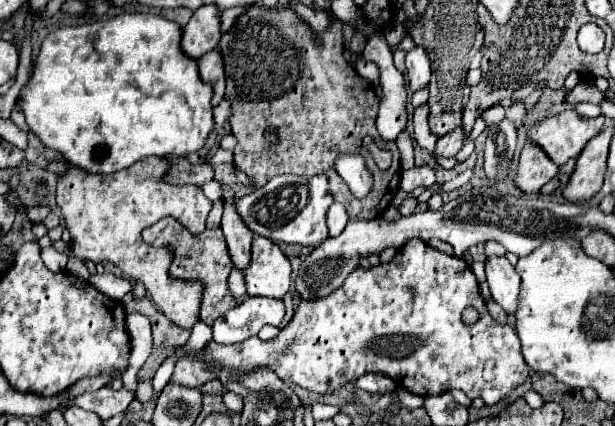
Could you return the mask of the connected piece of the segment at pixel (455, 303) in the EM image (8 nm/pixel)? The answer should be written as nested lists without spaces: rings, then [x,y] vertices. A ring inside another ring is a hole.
[[[418,238],[402,246],[388,264],[380,264],[370,270],[364,270],[362,266],[356,268],[346,278],[344,286],[330,296],[314,302],[300,302],[294,318],[280,330],[280,336],[270,342],[262,342],[258,336],[230,346],[210,342],[200,354],[184,354],[174,368],[172,382],[198,388],[202,382],[216,378],[218,374],[202,368],[206,360],[216,366],[232,366],[242,370],[268,366],[284,382],[294,382],[310,392],[334,392],[358,380],[362,374],[380,372],[418,396],[436,396],[448,390],[462,390],[468,398],[482,398],[486,406],[494,406],[504,400],[530,376],[530,368],[520,354],[516,328],[512,324],[502,326],[488,314],[478,282],[468,264],[462,258],[434,250]],[[466,306],[474,306],[480,314],[474,324],[462,322],[462,312]]]

